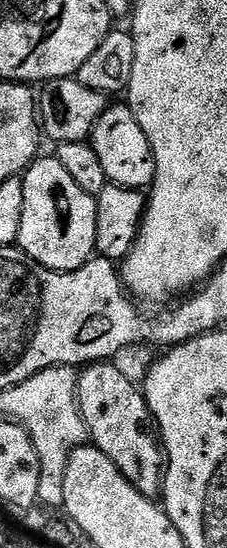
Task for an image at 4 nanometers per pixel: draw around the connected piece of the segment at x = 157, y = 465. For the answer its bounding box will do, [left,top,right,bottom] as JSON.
[77,362,163,500]

